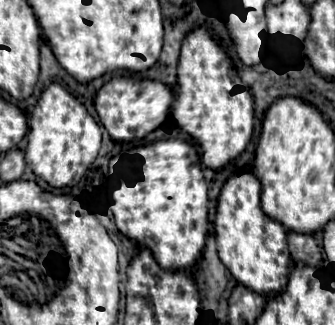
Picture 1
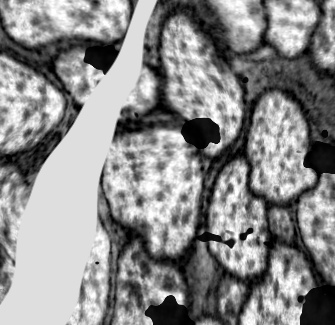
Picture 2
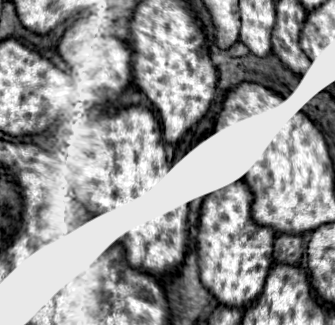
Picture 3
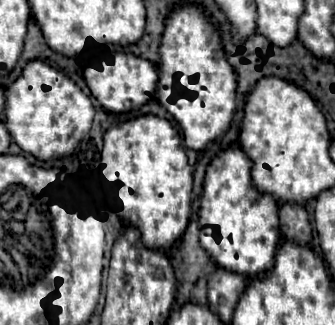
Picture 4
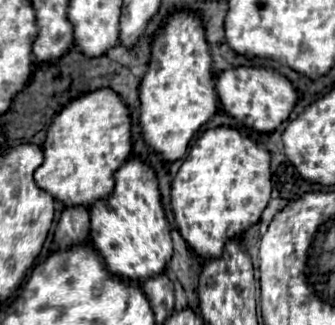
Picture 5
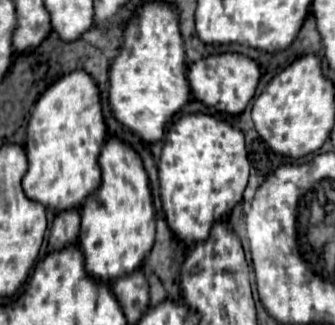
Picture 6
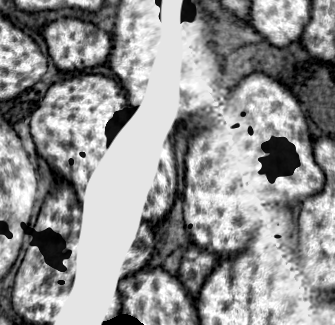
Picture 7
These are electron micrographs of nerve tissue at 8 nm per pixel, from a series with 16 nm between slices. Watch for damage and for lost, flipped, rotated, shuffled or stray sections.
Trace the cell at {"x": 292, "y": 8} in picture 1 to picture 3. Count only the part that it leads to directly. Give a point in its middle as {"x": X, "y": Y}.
{"x": 256, "y": 18}

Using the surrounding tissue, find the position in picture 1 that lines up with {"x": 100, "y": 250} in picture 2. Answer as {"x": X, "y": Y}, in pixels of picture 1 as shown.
{"x": 106, "y": 257}

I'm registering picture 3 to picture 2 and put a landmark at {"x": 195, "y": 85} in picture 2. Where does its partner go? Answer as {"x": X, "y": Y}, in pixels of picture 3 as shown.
{"x": 166, "y": 67}

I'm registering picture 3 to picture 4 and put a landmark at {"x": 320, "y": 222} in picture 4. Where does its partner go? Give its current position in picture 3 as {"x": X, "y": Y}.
{"x": 313, "y": 246}

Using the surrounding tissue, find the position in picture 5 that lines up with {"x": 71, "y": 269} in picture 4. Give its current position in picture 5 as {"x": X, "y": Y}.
{"x": 287, "y": 285}

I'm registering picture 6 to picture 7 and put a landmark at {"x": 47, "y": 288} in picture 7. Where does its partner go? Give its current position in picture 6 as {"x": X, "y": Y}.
{"x": 223, "y": 318}

